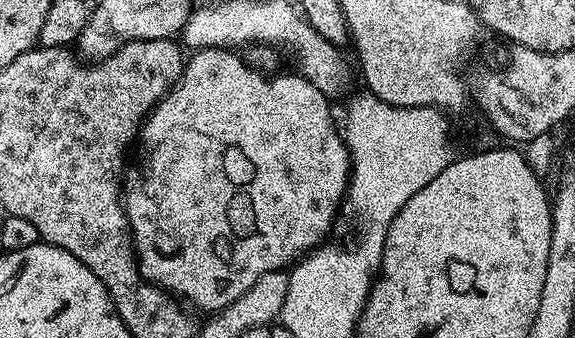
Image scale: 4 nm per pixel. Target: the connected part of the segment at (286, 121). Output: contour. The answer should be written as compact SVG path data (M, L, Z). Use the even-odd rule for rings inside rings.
M203 48L192 53L193 56L184 61L183 71L180 80L173 85L173 89L168 92L160 104L154 106L152 112L145 118L145 123L142 124L139 133L139 148L145 151L145 157L141 160L141 173L130 171L123 180L123 203L125 206L125 217L129 219L129 231L133 234L133 251L137 257L137 266L141 269L142 276L149 281L150 284L155 284L159 288L168 290L170 293L176 294L178 297L186 296L191 303L197 308L202 308L205 314L212 314L220 312L231 302L235 302L235 298L239 298L247 290L251 290L251 286L255 286L255 282L263 274L268 272L279 272L288 269L290 265L301 259L302 256L313 251L322 243L321 240L333 228L333 223L337 220L337 211L340 210L341 204L343 208L343 201L347 196L347 189L349 186L349 173L351 171L351 161L349 158L349 150L345 146L342 133L333 125L333 116L329 113L330 101L325 98L324 94L316 90L309 79L304 75L298 76L273 76L268 80L268 75L262 74L258 69L249 67L244 59L241 60L236 56L236 51L229 48Z

